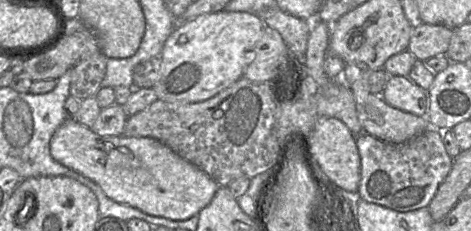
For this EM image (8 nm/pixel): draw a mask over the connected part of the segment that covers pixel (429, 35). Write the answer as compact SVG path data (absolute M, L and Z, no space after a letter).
M422 23L412 29L407 50L417 60L427 61L428 59L446 54L453 29L444 25L433 25Z

